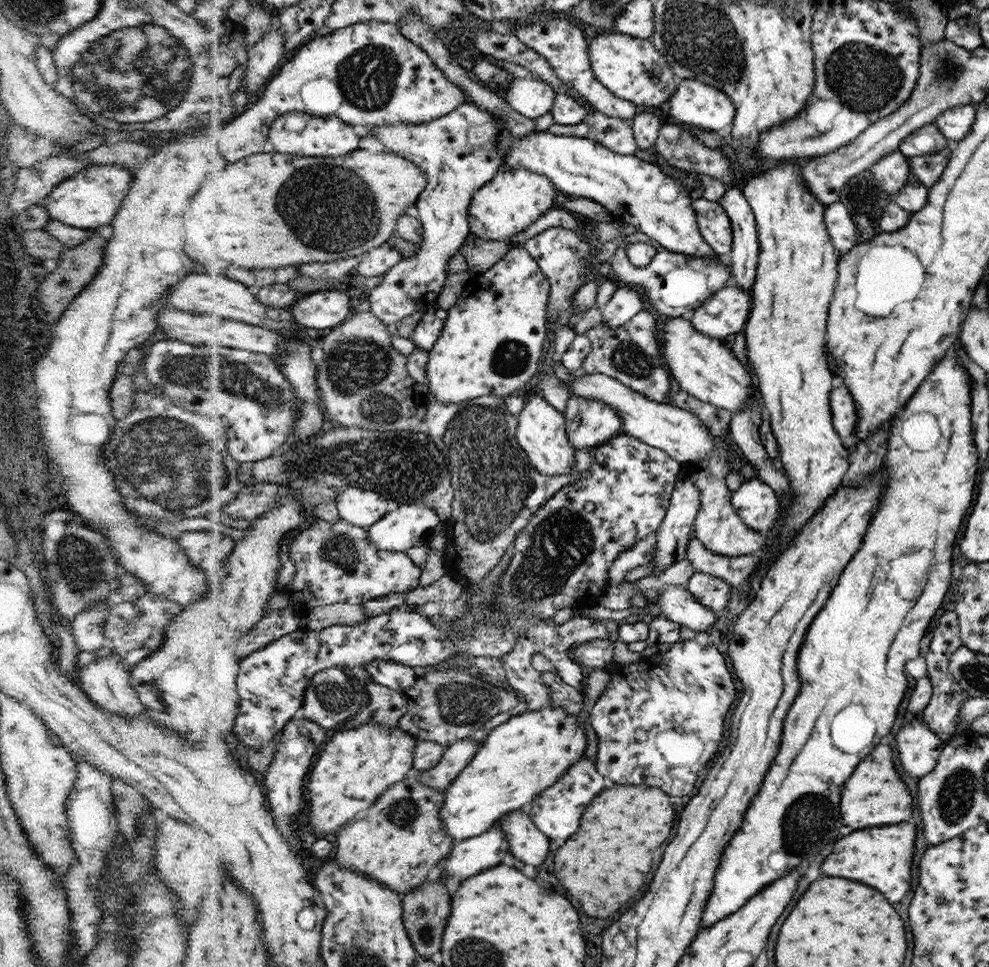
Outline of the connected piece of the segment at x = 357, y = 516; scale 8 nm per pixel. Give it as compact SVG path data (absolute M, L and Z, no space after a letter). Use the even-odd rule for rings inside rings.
M350 488L338 498L341 518L362 528L371 528L389 514L394 505L381 493L364 488Z

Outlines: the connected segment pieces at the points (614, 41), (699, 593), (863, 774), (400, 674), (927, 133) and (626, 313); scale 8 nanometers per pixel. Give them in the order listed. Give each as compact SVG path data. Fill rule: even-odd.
M616 31L600 32L590 42L593 71L606 88L622 100L638 106L658 106L673 98L678 84L674 84L674 72L665 55L654 48L650 39L642 39Z
M695 571L686 588L697 598L697 601L712 611L721 613L726 608L732 586L712 574Z
M886 742L878 745L870 754L858 764L853 775L850 776L848 782L845 783L846 788L841 792L841 810L843 824L854 828L854 830L860 830L860 828L872 828L874 824L876 826L886 826L892 824L898 824L898 822L908 822L910 816L912 816L912 796L910 792L906 790L904 782L900 780L898 772L896 772L896 766L894 766L894 760L892 760L892 750L890 746L886 746Z
M376 660L366 665L365 668L370 672L374 681L401 693L414 688L419 678L414 667L394 662L394 660Z
M930 123L926 124L921 130L910 134L909 138L906 138L905 142L901 143L899 150L904 156L912 158L914 156L923 156L924 154L933 154L939 148L954 147L954 145L955 142L948 141L942 136L935 123Z
M618 286L612 298L601 309L602 325L618 328L629 322L645 306L645 299L640 290Z

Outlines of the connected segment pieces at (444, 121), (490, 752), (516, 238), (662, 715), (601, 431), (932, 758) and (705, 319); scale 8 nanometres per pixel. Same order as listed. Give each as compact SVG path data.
M469 101L432 123L378 125L364 131L420 165L429 176L426 191L413 210L424 224L426 241L419 246L418 254L402 259L369 294L371 310L394 327L415 312L437 307L449 279L450 262L471 233L469 208L473 196L503 170L505 156L513 148L513 134L500 116Z
M548 704L539 710L510 717L484 736L472 761L458 773L458 779L450 785L446 793L446 806L442 807L446 831L456 842L480 836L509 811L525 809L534 798L554 786L562 778L562 774L566 774L582 758L587 742L586 730L580 726L576 715L569 714L564 708L554 708Z
M550 209L550 212L546 212L536 223L530 224L525 231L510 236L510 242L513 243L513 246L521 246L524 241L544 232L546 229L560 227L578 230L579 225L580 220L574 218L572 212L567 209Z
M681 640L642 661L617 664L589 715L598 739L598 772L612 782L627 786L656 786L662 792L670 793L670 796L684 796L692 792L702 770L706 770L704 764L710 764L716 758L726 730L726 716L734 700L736 686L732 682L732 672L714 645Z
M571 397L564 410L568 438L574 448L591 449L617 437L624 421L613 406L593 399Z
M908 716L895 739L902 768L916 780L934 770L945 746L917 716Z
M729 285L691 312L689 319L704 336L726 341L728 337L745 330L752 310L753 292Z

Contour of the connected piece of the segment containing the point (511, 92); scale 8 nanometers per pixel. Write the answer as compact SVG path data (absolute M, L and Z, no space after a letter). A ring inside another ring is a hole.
M531 77L514 78L509 89L504 92L508 107L526 118L536 120L553 111L557 92L553 86Z

